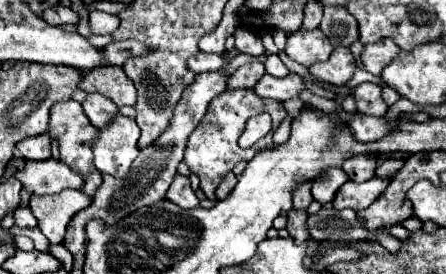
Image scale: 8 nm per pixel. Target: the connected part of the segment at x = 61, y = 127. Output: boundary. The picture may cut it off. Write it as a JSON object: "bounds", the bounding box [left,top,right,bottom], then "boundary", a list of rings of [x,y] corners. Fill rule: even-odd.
{"bounds":[49,100,97,176],"boundary":[[[67,100],[53,104],[49,136],[59,142],[59,160],[85,176],[95,168],[91,162],[91,142],[95,134],[97,130],[87,122],[79,102]]]}

